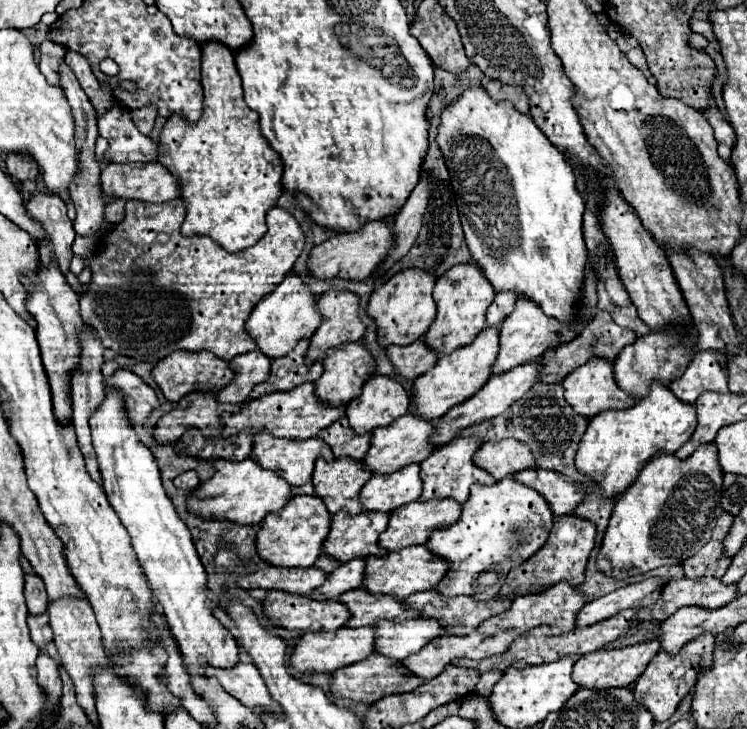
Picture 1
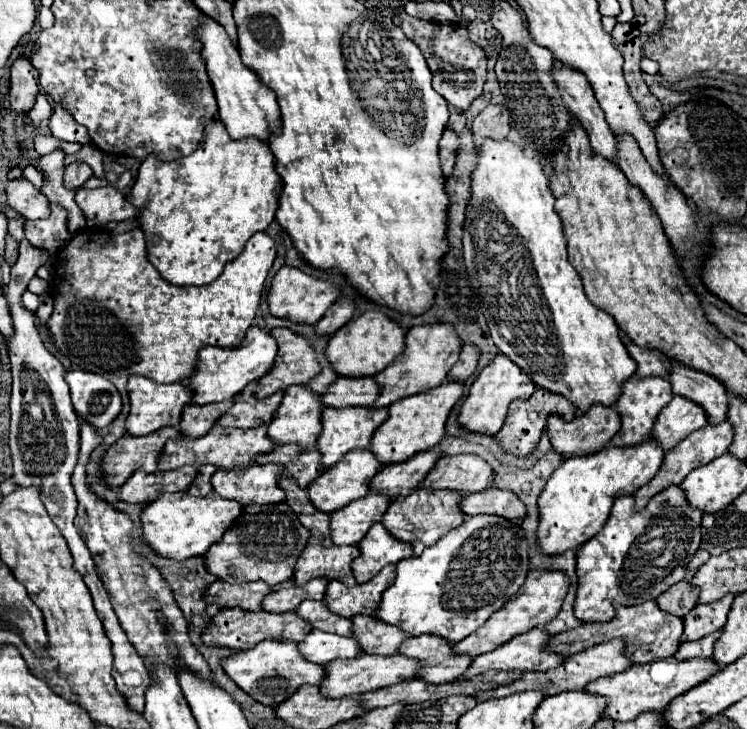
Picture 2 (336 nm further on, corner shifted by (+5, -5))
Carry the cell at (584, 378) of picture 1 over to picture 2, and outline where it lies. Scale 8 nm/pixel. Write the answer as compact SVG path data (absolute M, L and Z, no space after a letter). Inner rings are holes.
M595 403L593 407L589 407L583 415L573 417L571 421L565 421L561 415L553 415L547 421L547 433L551 439L551 445L555 447L557 453L561 453L563 457L571 457L571 455L583 455L583 453L593 453L603 449L613 435L621 429L621 415L617 413L617 409L605 407L601 403Z

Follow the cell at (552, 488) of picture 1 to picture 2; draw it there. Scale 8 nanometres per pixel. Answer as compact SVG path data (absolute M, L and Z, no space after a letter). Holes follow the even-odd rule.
M485 489L481 493L465 495L461 501L461 511L467 515L479 515L479 513L491 513L491 515L503 515L507 519L523 519L527 509L517 499L513 491L507 489Z

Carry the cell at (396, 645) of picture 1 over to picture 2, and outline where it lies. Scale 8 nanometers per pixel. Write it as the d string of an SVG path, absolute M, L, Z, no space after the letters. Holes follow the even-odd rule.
M313 629L305 641L299 643L299 649L309 661L319 665L327 665L333 659L353 659L363 653L363 649L357 645L357 639L325 633L319 629Z

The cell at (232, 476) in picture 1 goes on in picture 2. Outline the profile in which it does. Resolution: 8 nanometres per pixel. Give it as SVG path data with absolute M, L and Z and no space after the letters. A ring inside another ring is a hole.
M165 493L145 507L141 515L143 537L159 555L181 561L193 555L205 555L213 543L221 541L223 533L241 513L243 505L239 505L239 501L229 501L217 497L215 493L205 497L193 497L189 493Z

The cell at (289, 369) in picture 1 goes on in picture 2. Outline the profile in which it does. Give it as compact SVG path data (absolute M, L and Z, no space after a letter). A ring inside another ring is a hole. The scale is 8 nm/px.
M283 391L267 397L265 401L259 401L255 397L239 397L233 407L219 417L219 425L223 427L241 427L241 429L251 429L255 425L261 425L261 421L271 421L275 415L279 403L283 399Z

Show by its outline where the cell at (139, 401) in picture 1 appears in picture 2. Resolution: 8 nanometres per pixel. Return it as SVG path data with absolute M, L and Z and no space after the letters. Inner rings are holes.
M69 371L65 381L71 387L71 399L77 415L95 427L107 427L123 407L121 395L115 385L97 373L89 371Z

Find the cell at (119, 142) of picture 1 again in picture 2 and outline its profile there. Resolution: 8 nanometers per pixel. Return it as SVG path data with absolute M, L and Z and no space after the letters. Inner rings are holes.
M73 161L65 169L65 185L67 185L67 189L79 189L91 175L93 175L93 171L87 163Z

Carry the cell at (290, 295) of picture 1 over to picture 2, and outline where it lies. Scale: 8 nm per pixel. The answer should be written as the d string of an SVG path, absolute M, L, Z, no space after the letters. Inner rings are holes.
M255 325L249 327L245 339L237 347L231 349L203 347L199 351L199 363L195 367L195 373L189 379L189 387L193 391L193 403L207 405L207 403L233 399L247 387L247 383L263 377L273 367L275 357L277 357L277 339L271 337L267 329Z

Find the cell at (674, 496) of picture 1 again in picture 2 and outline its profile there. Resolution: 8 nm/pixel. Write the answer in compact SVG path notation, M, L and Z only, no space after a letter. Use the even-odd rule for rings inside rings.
M669 485L661 493L653 495L649 503L637 511L633 495L617 497L609 521L605 527L591 537L577 551L577 599L575 599L575 615L587 621L611 621L615 615L615 603L619 605L637 605L647 599L657 599L671 585L685 577L685 569L701 545L701 509L693 509L685 497L685 491L679 485Z

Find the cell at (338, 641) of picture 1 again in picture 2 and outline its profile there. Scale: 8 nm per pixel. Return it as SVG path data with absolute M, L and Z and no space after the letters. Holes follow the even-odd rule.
M261 641L253 649L237 651L231 657L223 659L225 673L255 701L265 705L279 705L287 697L291 697L301 685L321 685L325 679L325 669L317 663L307 661L295 641Z

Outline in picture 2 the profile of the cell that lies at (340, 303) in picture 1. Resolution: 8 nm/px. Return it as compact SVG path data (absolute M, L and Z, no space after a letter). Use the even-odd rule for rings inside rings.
M287 327L271 329L271 335L279 343L279 353L273 369L263 376L255 391L259 399L269 397L275 391L285 390L295 383L307 383L321 371L315 349L303 335L297 335Z

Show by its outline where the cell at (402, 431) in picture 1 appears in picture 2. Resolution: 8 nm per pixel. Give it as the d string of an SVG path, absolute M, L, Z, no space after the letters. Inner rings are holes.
M353 449L345 455L343 461L335 463L333 467L327 467L325 473L313 481L309 487L307 487L307 493L309 493L309 499L313 501L313 505L325 513L333 513L345 505L349 505L351 501L359 499L359 497L365 497L367 491L369 491L369 481L379 473L383 465L379 463L379 459L369 451L369 449Z

